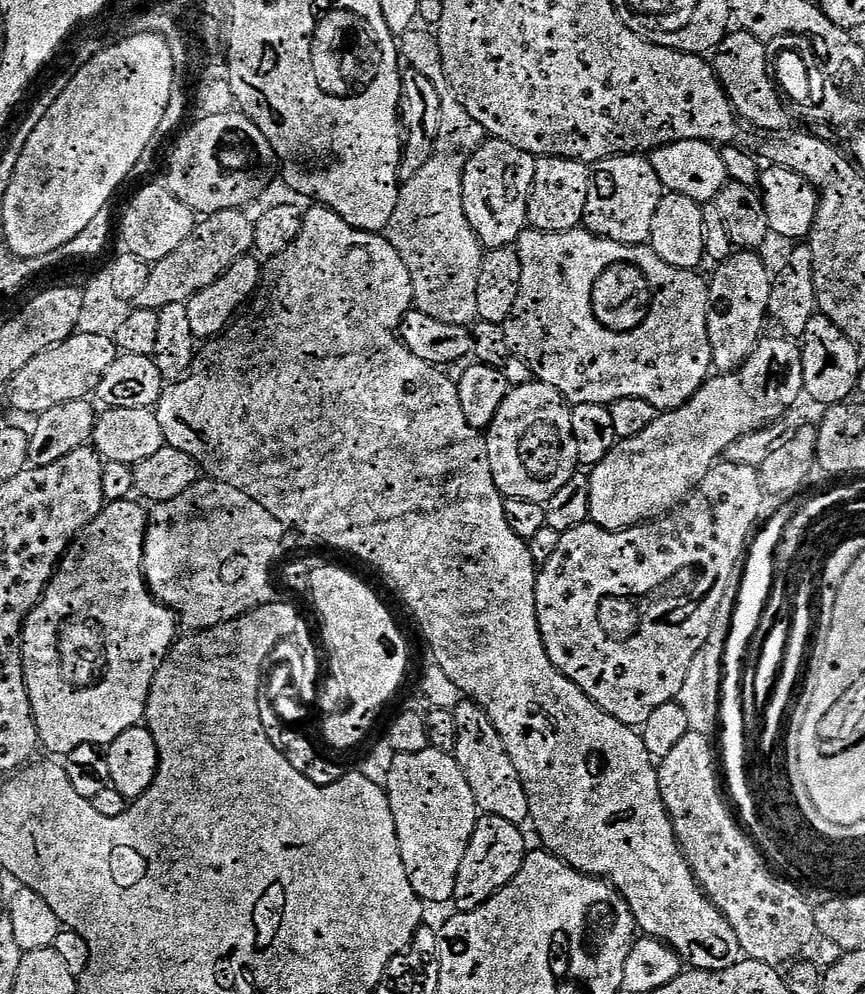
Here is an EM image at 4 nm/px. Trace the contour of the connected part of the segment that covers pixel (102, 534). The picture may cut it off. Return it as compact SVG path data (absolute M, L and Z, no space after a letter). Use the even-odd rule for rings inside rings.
M132 498L111 501L104 511L85 527L78 543L60 561L52 580L44 589L40 603L32 609L32 613L24 621L20 645L20 654L24 657L24 681L28 687L32 717L36 723L36 733L40 735L40 744L43 747L48 747L52 752L66 754L79 744L107 746L110 742L114 742L114 738L118 738L118 734L122 730L137 727L146 716L148 695L152 689L152 680L156 676L156 669L159 668L161 660L172 651L172 645L178 639L176 613L161 604L148 589L148 583L144 581L144 531L147 528L148 515L145 509L140 509L134 501L135 499Z

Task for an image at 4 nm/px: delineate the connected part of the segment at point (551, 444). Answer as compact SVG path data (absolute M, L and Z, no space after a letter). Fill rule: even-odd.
M531 383L517 388L515 385L504 395L504 401L486 429L484 445L501 496L544 504L564 483L569 483L572 464L568 461L568 452L570 456L574 441L570 408L565 398L550 385Z

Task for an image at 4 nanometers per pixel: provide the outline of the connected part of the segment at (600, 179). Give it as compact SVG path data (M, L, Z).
M619 153L605 157L595 165L586 193L583 227L593 234L614 241L633 243L638 228L649 231L660 191L658 174L641 153Z

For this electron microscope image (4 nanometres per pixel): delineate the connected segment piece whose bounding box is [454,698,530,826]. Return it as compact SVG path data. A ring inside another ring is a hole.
M461 699L454 708L454 737L456 749L454 755L462 774L466 774L466 782L470 782L470 791L474 793L474 802L485 816L506 818L506 822L514 822L521 826L529 823L528 799L522 786L522 778L518 778L518 770L514 770L514 762L510 762L510 754L506 754L506 746L494 730L494 722L478 707L473 700Z

